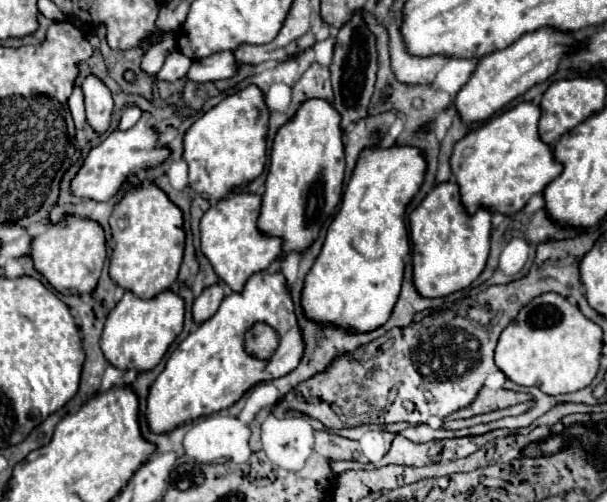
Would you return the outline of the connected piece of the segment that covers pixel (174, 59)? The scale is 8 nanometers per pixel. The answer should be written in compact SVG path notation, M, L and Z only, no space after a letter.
M171 51L171 53L165 57L165 67L161 67L161 71L157 73L157 79L161 79L161 81L181 79L181 77L187 75L191 63L193 63L193 61L191 61L189 57L185 57L183 53Z

